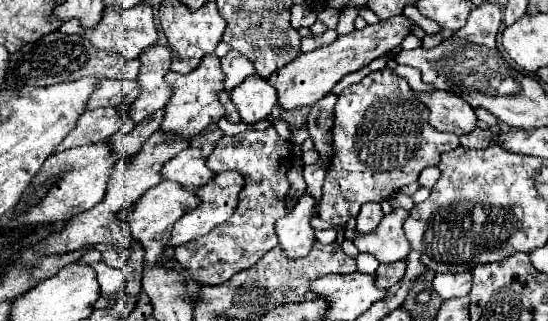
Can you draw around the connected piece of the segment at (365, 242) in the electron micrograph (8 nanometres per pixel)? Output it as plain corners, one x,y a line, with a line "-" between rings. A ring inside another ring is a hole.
394,209
392,213
384,215
380,225
372,233
356,233
354,245
362,253
372,253
380,263
392,263
402,261
408,257
412,247
408,245
408,239
404,237
404,221
408,219
408,211

